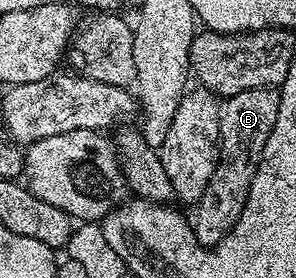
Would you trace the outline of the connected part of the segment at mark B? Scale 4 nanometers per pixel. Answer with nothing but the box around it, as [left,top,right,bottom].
[191,88,280,244]

